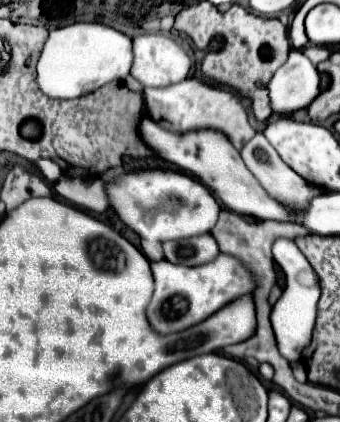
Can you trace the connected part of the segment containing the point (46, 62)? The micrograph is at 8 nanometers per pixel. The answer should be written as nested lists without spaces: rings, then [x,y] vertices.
[[[77,22],[49,32],[39,66],[39,88],[49,98],[79,98],[113,80],[125,80],[133,62],[131,38],[99,22]]]

